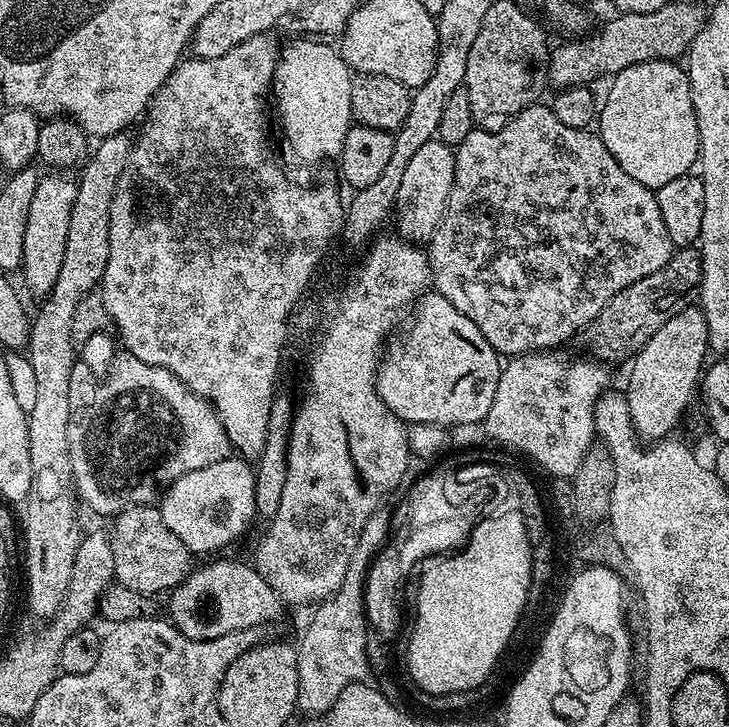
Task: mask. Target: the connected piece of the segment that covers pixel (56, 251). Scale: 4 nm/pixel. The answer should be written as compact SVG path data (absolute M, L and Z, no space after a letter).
M56 170L47 176L41 175L38 190L34 190L34 198L30 202L30 214L26 217L26 242L24 243L24 284L37 298L47 296L48 291L58 282L58 273L62 270L62 258L66 258L66 234L70 231L70 210L74 210L77 181L71 175Z

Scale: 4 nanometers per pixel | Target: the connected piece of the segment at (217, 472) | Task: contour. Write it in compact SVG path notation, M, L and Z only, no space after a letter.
M229 458L222 462L214 462L210 466L202 466L202 470L190 470L190 474L182 474L172 481L162 493L158 507L162 522L182 538L182 542L193 554L200 552L216 552L227 544L232 544L248 528L256 511L256 473L253 465L244 458Z

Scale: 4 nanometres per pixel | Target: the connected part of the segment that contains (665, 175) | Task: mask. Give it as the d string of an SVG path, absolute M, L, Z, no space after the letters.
M675 60L638 62L616 73L609 84L612 85L608 88L608 97L605 100L603 97L598 108L598 135L618 166L622 166L634 182L642 182L642 186L653 190L666 186L666 182L674 182L674 178L689 175L697 167L700 147L687 71Z

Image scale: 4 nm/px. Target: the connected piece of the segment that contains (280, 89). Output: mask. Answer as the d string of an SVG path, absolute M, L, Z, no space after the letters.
M296 38L293 44L283 45L282 59L276 63L276 78L272 82L271 95L276 96L276 112L284 127L284 140L296 160L304 164L316 164L319 160L339 157L346 142L346 134L352 127L352 78L353 71L335 47L316 38Z

